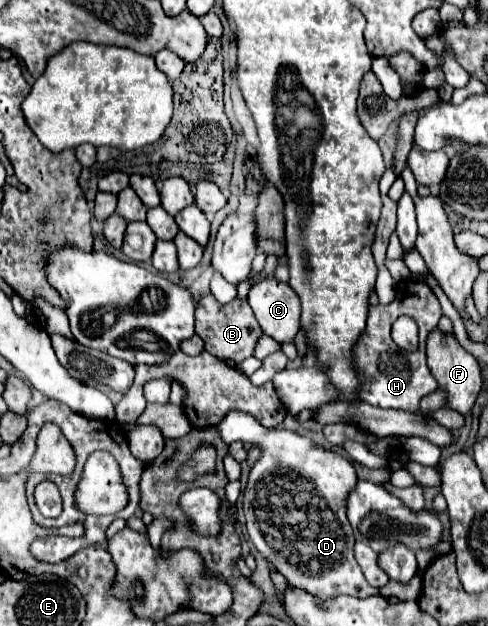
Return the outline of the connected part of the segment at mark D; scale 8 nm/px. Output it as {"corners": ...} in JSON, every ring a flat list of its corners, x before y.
{"corners":[[229,411,221,423,215,425,221,439,229,445,233,441,255,443,261,451,259,459,255,461,249,481,243,493,243,511,247,519,247,531,259,553,275,565,275,569,295,587,309,591,321,599,329,599,335,595,351,595,351,597,371,597,379,595,379,589,371,587,361,567,353,557,353,531,345,517,345,499,347,493,355,489,357,475,353,465,341,457,339,453,327,451,321,445,315,445,309,437,303,437,289,429,275,429,263,427,253,415,243,411]]}

